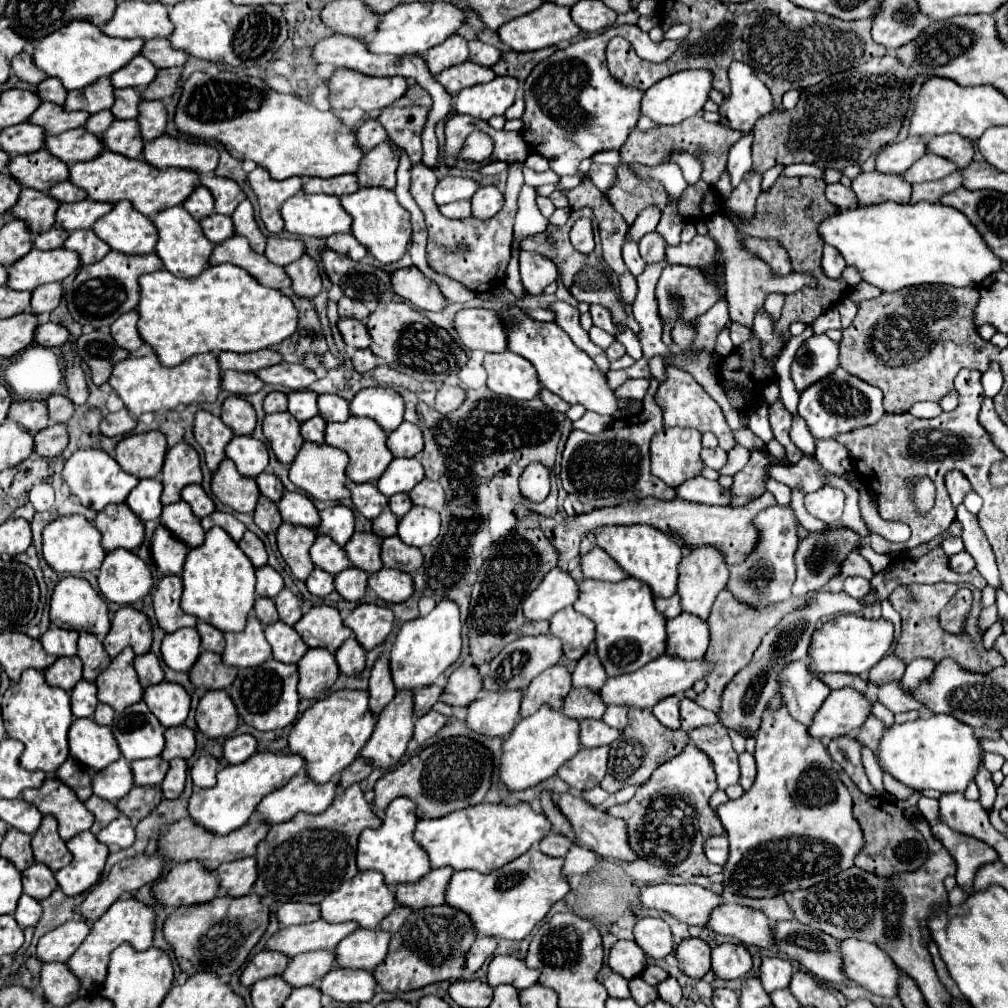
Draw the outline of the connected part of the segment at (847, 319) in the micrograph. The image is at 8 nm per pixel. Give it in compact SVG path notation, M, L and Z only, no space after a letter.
M844 298L838 304L838 310L840 310L840 316L842 316L842 330L846 330L856 318L856 304L850 298Z

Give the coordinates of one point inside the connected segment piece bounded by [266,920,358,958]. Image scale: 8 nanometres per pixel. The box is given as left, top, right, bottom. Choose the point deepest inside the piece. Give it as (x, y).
(320, 935)

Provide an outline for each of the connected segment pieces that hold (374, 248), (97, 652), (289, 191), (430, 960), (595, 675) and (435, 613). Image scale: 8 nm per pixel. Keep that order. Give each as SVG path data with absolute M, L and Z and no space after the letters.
M360 188L354 194L340 198L342 208L352 216L352 234L354 238L368 248L368 252L382 264L398 262L412 240L410 214L398 204L396 194L386 188Z
M80 634L78 638L78 656L84 662L84 680L94 682L96 676L110 664L102 642L94 634Z
M258 166L254 172L248 174L248 182L252 186L252 190L258 196L260 202L260 218L266 224L266 228L274 234L280 234L284 230L284 220L280 216L280 206L290 198L296 196L304 182L300 176L292 176L286 178L282 182L274 180L272 176L268 176L268 170Z
M450 904L414 910L406 924L392 936L390 950L382 964L374 968L374 976L384 992L398 994L416 990L442 980L460 980L464 974L466 954L478 938L470 916Z
M594 650L586 652L578 662L576 662L576 668L572 672L572 684L582 688L592 688L592 690L600 690L602 684L608 680L606 676L606 670L602 668L600 664L600 658Z
M442 600L428 616L404 622L390 650L390 670L396 690L402 688L412 690L416 686L434 684L434 680L458 660L460 650L462 650L462 624L456 602Z

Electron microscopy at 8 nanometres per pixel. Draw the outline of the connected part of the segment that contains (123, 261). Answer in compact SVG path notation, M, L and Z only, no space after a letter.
M108 252L100 262L82 266L78 276L72 282L72 288L64 294L68 302L68 310L76 322L90 324L94 328L100 326L110 326L118 316L134 310L140 300L140 286L138 278L142 274L162 270L164 264L162 260L152 252L152 254L124 254L124 252Z

